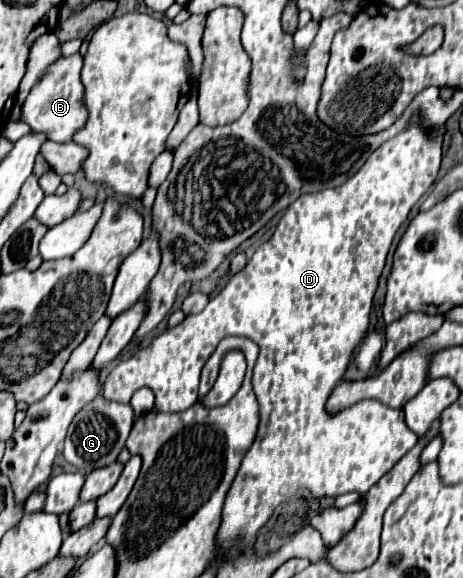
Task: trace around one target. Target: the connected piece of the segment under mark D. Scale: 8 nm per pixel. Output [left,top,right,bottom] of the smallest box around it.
[104,116,444,556]

